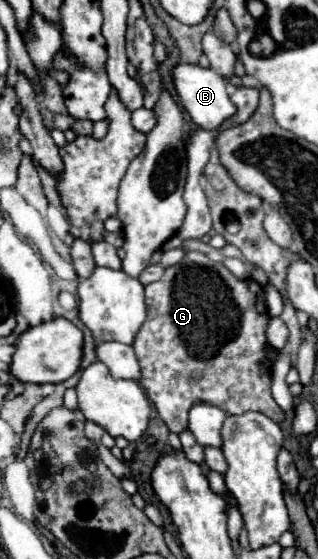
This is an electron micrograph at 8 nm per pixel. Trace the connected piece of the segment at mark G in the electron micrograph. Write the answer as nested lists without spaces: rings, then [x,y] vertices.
[[[186,252],[184,260],[176,266],[170,266],[164,270],[164,276],[158,280],[158,282],[152,282],[148,284],[146,288],[146,304],[150,306],[148,310],[148,320],[144,322],[144,328],[140,328],[140,332],[136,334],[136,340],[134,340],[134,350],[136,350],[136,356],[138,356],[138,362],[140,362],[140,368],[142,368],[142,380],[140,384],[146,388],[146,394],[148,398],[154,402],[160,418],[166,422],[166,426],[180,434],[186,426],[188,426],[188,410],[194,402],[208,402],[208,404],[214,404],[218,408],[222,408],[224,412],[228,414],[242,414],[242,410],[258,410],[262,414],[266,414],[268,418],[272,418],[274,422],[282,422],[284,418],[284,412],[280,410],[280,406],[274,402],[272,398],[272,392],[270,392],[270,376],[266,376],[260,368],[260,362],[264,360],[264,346],[266,346],[266,326],[268,326],[268,312],[266,312],[266,304],[264,304],[264,288],[252,280],[238,280],[230,274],[230,270],[222,264],[222,262],[214,262],[210,260],[208,256],[200,254],[200,252]]]

